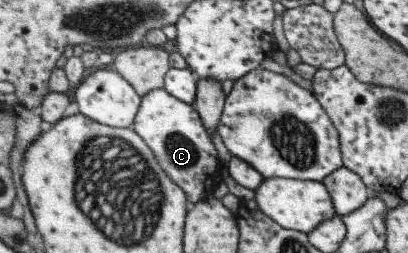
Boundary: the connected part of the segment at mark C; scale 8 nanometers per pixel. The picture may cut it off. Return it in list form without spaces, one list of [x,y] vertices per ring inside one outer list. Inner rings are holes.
[[[163,87],[141,96],[130,129],[151,149],[164,175],[184,192],[188,206],[203,200],[222,181],[219,158],[196,108],[173,98]]]

